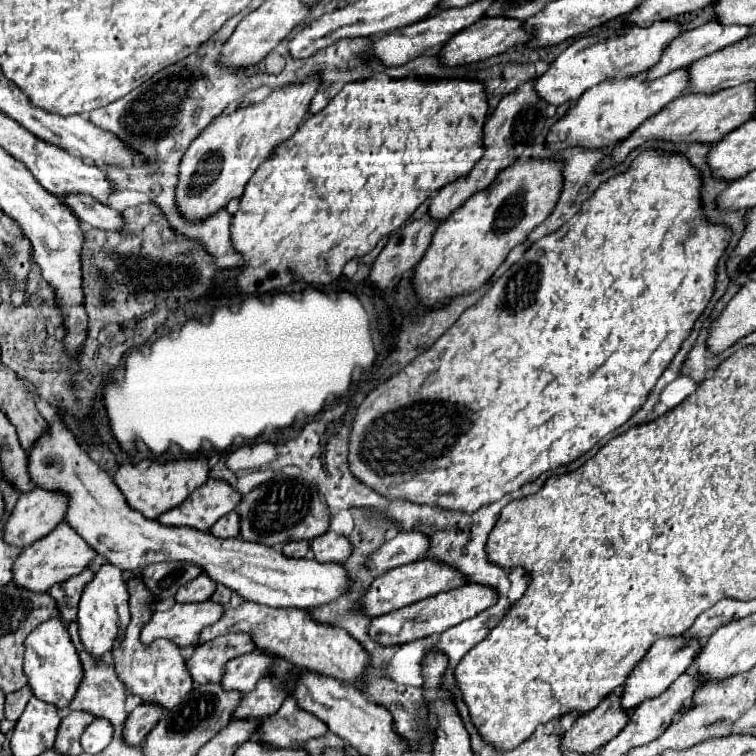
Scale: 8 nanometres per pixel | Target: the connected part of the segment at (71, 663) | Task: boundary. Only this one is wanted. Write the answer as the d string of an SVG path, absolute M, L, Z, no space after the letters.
M48 620L42 622L34 632L26 638L26 654L24 654L24 666L28 684L34 690L34 696L54 704L56 708L68 708L74 700L80 682L82 682L82 660L72 644L72 638L68 634L68 628L62 620Z

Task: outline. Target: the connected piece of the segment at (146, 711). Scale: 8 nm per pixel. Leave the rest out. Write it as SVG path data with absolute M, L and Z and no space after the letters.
M142 702L134 712L130 712L130 716L126 720L126 730L124 730L126 742L132 742L132 746L142 744L146 734L152 730L152 726L162 716L162 712L164 712L162 706Z

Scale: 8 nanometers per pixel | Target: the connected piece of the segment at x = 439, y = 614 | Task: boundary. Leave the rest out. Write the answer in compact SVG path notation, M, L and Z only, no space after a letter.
M470 584L470 586L462 586L462 590L450 590L450 592L442 592L424 600L418 600L414 604L402 606L398 610L392 610L388 614L376 616L372 618L370 624L370 636L380 642L380 644L406 644L410 640L420 640L432 634L442 634L444 630L474 618L476 614L480 614L482 610L494 606L498 602L498 592L492 586L484 586L484 584Z

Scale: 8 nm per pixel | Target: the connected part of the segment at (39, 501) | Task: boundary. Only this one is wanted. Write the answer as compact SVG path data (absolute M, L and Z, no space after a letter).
M34 486L30 492L20 494L18 504L4 526L4 538L14 546L26 548L50 534L56 524L64 520L66 510L66 494Z

